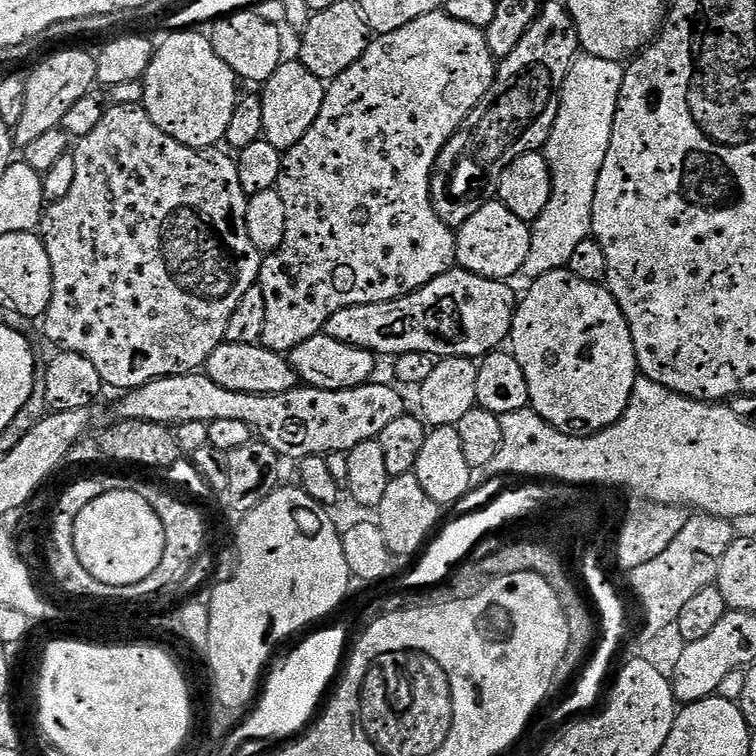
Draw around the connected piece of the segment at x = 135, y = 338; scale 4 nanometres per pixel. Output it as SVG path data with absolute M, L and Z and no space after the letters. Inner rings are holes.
M143 107L111 108L85 136L75 141L70 152L72 160L72 181L68 184L68 193L61 200L47 205L40 220L38 235L46 246L52 271L52 297L50 306L44 312L44 336L57 349L77 352L94 364L101 381L112 388L131 390L140 388L146 382L163 376L184 376L188 372L203 369L210 354L218 345L225 343L226 328L223 323L216 324L216 307L232 292L232 260L228 257L228 248L222 237L216 233L216 224L212 216L220 216L228 208L228 168L220 160L211 160L203 151L186 146L170 134L163 132L144 111Z

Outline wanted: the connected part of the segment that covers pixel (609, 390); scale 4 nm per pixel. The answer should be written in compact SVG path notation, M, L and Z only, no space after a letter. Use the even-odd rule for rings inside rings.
M555 268L552 272L547 272L546 274L535 277L529 284L532 285L529 286L528 293L526 293L521 300L519 297L518 303L515 305L512 313L510 351L513 358L518 362L522 374L526 378L528 403L532 411L540 415L544 422L549 423L550 426L570 436L588 436L592 433L600 432L604 428L608 428L622 418L622 414L628 408L628 400L632 396L632 387L634 387L638 379L632 335L630 334L628 323L620 307L603 283L582 278L578 274L568 271L567 268Z

